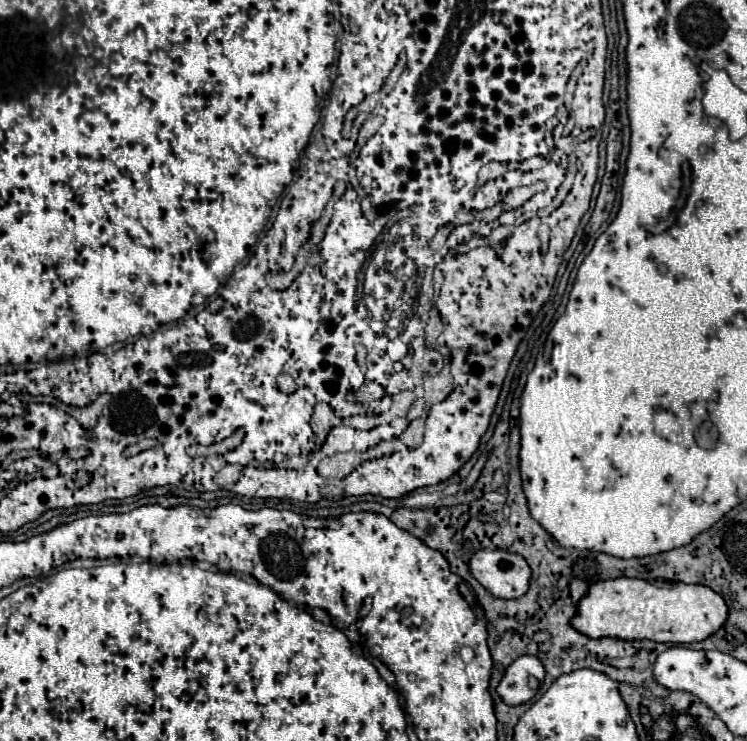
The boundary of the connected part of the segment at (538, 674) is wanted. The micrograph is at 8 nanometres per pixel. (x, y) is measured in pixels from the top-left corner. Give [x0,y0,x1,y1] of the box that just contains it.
[496,655,544,705]

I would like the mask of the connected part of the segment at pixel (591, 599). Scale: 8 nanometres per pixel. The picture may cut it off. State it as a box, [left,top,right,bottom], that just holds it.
[570,577,728,645]

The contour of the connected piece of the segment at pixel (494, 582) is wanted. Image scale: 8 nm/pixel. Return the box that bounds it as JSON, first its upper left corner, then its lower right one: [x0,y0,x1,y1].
[468,549,532,599]

